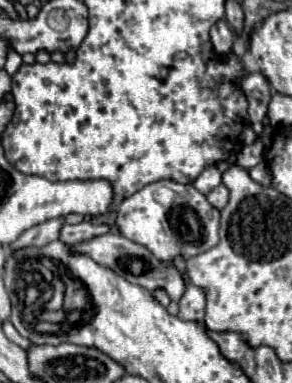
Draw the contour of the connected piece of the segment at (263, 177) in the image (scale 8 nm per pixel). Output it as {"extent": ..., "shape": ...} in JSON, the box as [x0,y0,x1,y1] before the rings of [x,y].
{"extent":[249,163,271,187],"shape":[[[259,163],[257,167],[249,169],[249,175],[251,175],[251,179],[257,181],[259,185],[265,185],[265,187],[271,185],[271,173],[269,173],[269,169],[267,169],[265,163]]]}

